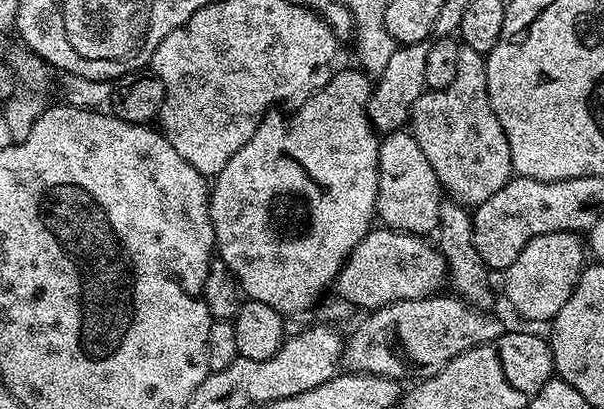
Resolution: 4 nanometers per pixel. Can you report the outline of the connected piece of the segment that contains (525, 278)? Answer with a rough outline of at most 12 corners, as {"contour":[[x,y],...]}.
{"contour":[[544,233],[504,272],[516,314],[546,325],[584,270],[581,238]]}

